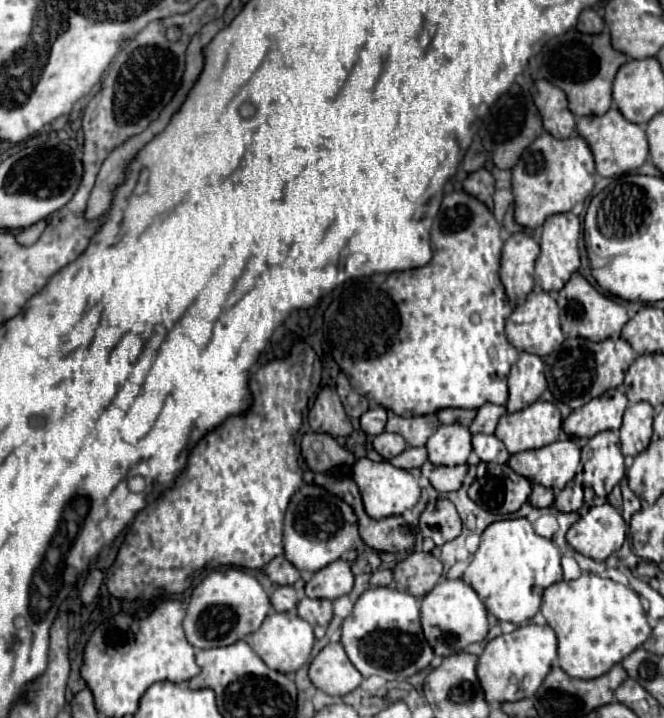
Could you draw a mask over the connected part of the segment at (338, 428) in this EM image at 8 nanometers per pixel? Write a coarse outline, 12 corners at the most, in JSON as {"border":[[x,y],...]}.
{"border":[[324,387],[310,409],[316,433],[352,433],[336,391]]}

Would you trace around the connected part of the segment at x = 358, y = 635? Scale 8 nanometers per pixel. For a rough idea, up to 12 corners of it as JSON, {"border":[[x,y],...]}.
{"border":[[362,593],[342,645],[364,677],[408,679],[434,657],[420,603]]}

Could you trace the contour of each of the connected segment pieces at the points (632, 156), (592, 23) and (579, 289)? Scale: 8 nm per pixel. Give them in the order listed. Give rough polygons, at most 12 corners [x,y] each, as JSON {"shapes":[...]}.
{"shapes":[[[616,107],[580,117],[600,177],[630,173],[648,157],[644,127]],[[596,11],[580,13],[578,31],[596,35],[602,33],[604,21]],[[580,273],[558,293],[562,331],[594,343],[620,335],[626,309]]]}

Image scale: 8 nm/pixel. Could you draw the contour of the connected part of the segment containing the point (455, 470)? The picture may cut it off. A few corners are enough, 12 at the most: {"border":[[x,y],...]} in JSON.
{"border":[[420,467],[440,493],[460,489],[468,467]]}

